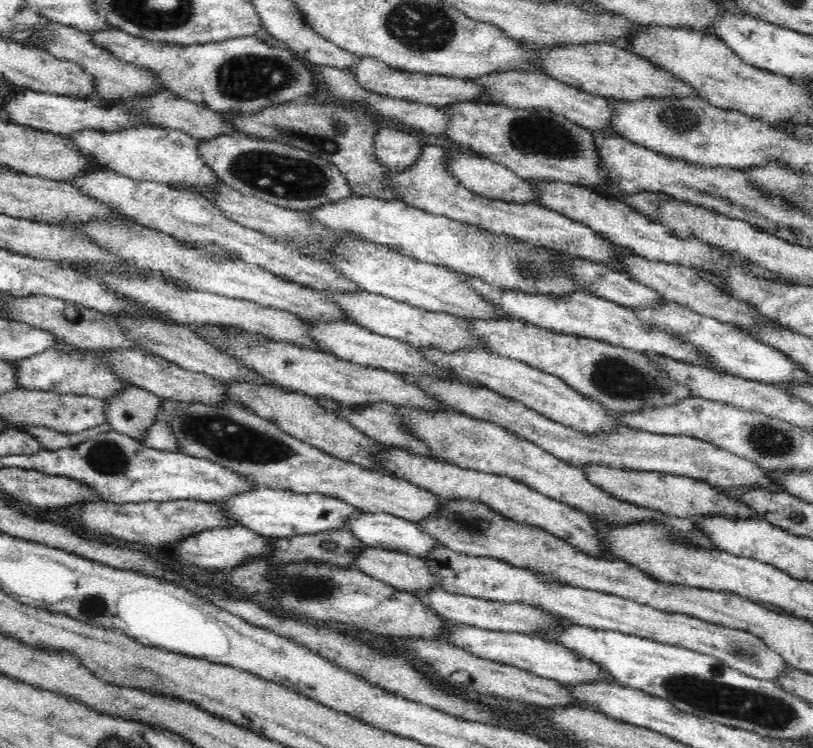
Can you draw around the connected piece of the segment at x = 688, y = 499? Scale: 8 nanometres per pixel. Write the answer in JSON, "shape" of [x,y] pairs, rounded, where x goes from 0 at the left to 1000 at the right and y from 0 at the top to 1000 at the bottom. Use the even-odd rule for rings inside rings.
{"shape":[[[722,618],[710,624],[716,627],[726,647],[740,654],[748,663],[782,678],[804,680],[804,683],[814,684],[814,689],[841,694],[882,684],[882,687],[893,687],[894,690],[926,690],[926,693],[932,693],[918,675],[886,663],[876,655],[871,644],[851,638],[760,626],[731,618]]]}

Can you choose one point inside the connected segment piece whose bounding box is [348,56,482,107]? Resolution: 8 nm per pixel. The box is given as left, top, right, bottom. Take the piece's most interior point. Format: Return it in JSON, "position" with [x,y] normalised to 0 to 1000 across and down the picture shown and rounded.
{"position":[456,99]}

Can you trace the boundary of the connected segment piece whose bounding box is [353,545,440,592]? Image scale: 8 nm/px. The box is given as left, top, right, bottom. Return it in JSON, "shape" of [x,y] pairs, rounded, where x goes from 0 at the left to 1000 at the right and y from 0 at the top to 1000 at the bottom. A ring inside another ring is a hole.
{"shape":[[[445,729],[434,758],[492,790],[541,785],[529,758],[514,743]]]}

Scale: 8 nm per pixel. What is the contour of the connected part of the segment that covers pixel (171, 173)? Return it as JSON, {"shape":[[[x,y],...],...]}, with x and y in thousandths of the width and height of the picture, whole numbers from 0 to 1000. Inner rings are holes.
{"shape":[[[162,167],[148,170],[139,175],[128,172],[116,172],[106,170],[89,175],[82,183],[82,190],[91,197],[91,202],[98,210],[116,217],[116,226],[133,226],[149,234],[159,235],[167,241],[192,242],[198,245],[224,245],[224,247],[239,247],[250,250],[251,247],[267,247],[272,241],[253,222],[251,215],[244,210],[244,190],[241,184],[229,179],[223,174],[204,172],[192,167]]]}

